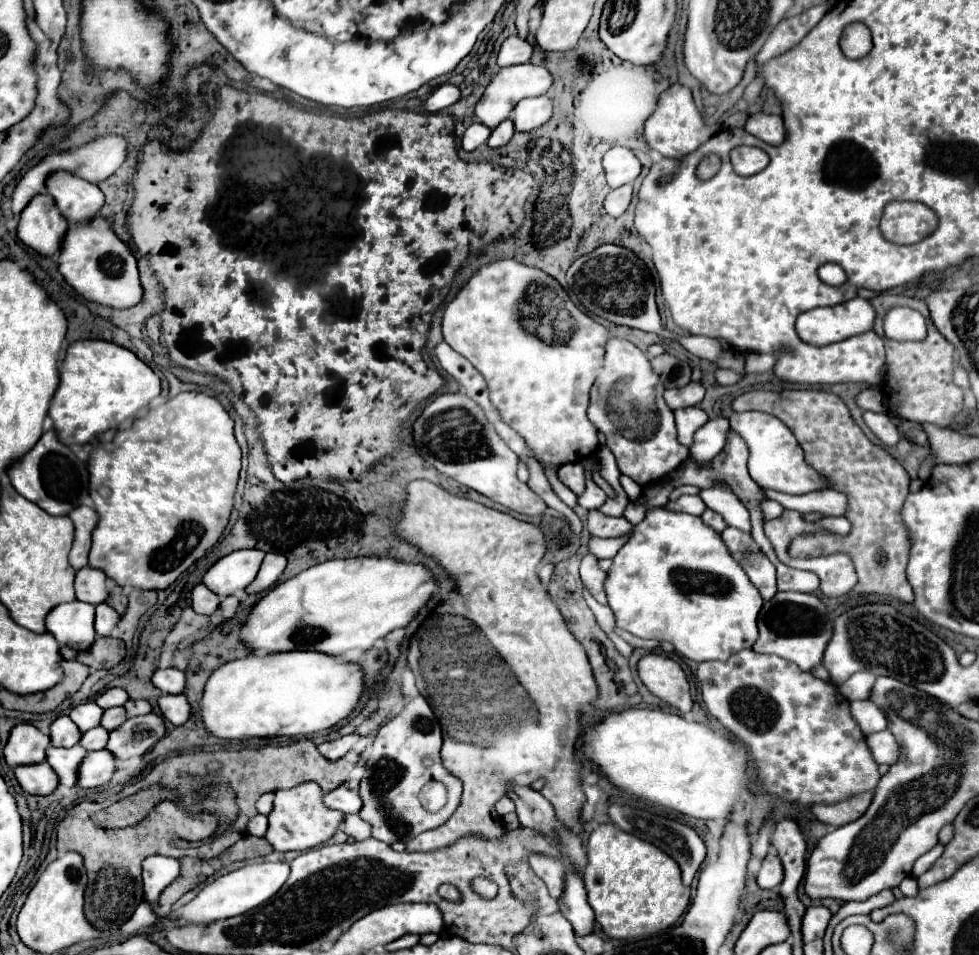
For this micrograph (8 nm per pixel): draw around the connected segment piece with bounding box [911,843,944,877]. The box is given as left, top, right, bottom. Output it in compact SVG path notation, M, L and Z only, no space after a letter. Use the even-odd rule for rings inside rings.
M938 843L929 852L919 857L913 865L911 874L913 874L915 877L919 877L923 873L925 873L941 856L943 850L944 845Z

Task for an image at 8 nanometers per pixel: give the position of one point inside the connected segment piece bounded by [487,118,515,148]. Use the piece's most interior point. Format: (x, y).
(502, 134)

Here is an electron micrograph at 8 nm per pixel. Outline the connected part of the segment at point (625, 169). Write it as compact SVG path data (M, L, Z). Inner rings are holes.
M615 146L605 154L603 168L610 190L617 190L623 184L631 184L641 172L641 164L635 154L623 146Z

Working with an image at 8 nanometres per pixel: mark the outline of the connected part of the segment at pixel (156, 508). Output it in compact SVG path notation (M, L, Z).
M181 392L175 398L169 398L165 404L161 404L157 408L149 408L149 412L143 418L137 418L131 428L119 430L113 436L113 440L97 444L91 452L91 456L89 456L87 470L89 470L89 494L91 494L91 498L95 502L95 510L99 514L97 528L93 530L89 566L97 568L97 570L103 570L105 576L115 580L119 586L133 586L133 588L143 588L143 590L165 590L195 560L205 556L205 552L211 550L217 544L221 532L225 530L231 508L233 508L233 496L235 496L239 470L241 470L241 448L239 448L239 444L235 440L235 434L233 434L233 420L225 412L225 408L219 404L217 398L207 396L203 392Z

